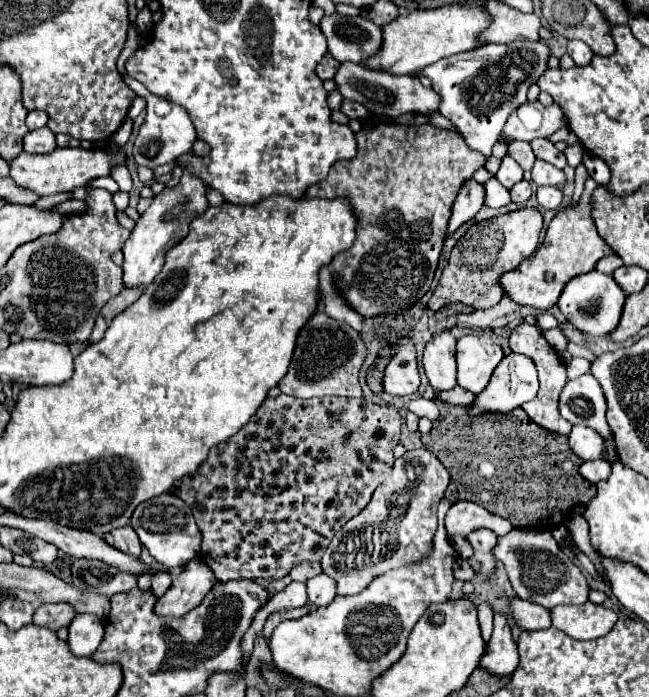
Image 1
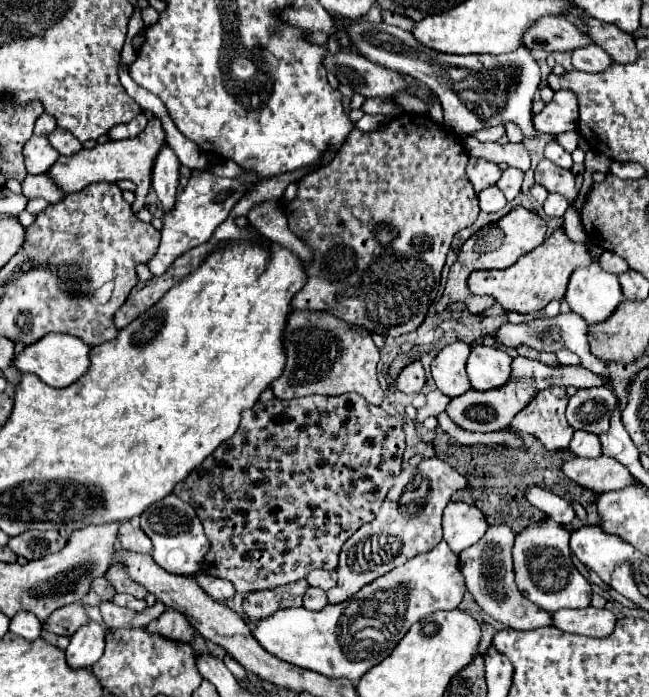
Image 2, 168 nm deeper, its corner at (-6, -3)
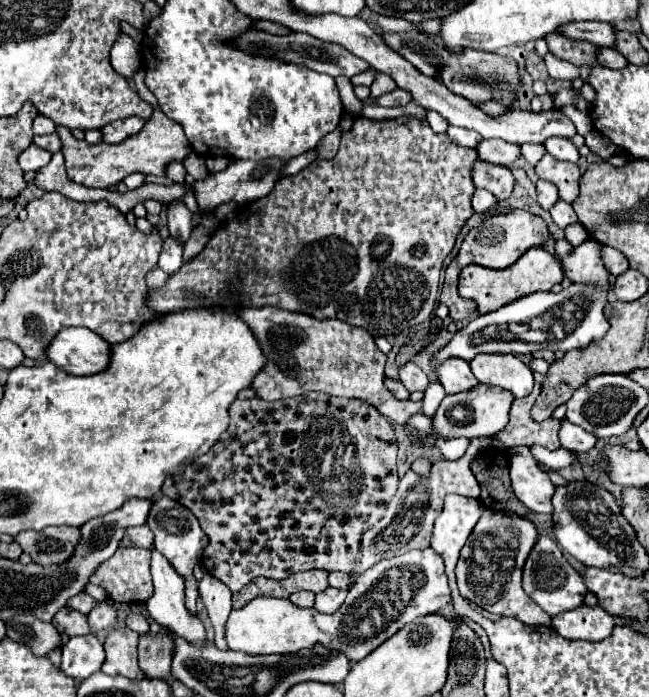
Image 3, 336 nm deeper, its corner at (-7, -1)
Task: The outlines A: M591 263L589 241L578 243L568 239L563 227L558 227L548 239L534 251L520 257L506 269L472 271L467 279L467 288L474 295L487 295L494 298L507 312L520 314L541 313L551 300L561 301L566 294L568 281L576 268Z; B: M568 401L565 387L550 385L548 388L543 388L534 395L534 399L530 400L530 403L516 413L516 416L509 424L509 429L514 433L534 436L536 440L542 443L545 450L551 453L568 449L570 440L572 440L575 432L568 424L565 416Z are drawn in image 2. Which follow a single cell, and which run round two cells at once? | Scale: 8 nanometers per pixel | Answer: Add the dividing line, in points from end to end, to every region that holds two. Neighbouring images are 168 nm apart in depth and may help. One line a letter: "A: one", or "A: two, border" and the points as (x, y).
A: one
B: one

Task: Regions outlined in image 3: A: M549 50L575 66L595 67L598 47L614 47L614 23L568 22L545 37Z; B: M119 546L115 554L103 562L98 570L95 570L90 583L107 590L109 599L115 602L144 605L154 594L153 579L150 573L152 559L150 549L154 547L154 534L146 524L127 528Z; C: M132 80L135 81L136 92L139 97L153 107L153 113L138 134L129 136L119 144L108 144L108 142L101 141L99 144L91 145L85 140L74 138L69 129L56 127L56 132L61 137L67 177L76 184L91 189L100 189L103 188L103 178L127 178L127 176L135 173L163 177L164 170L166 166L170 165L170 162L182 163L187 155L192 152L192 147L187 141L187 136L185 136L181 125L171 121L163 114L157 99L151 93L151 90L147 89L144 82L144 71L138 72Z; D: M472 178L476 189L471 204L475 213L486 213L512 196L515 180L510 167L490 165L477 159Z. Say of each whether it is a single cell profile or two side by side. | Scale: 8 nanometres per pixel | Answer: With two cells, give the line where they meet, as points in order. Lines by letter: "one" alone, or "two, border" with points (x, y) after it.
A: two, border (556, 30), (571, 40), (588, 41), (598, 46)
B: two, border (120, 548), (138, 547), (149, 550)
C: one
D: two, border (476, 188), (482, 187), (490, 191), (499, 204)

